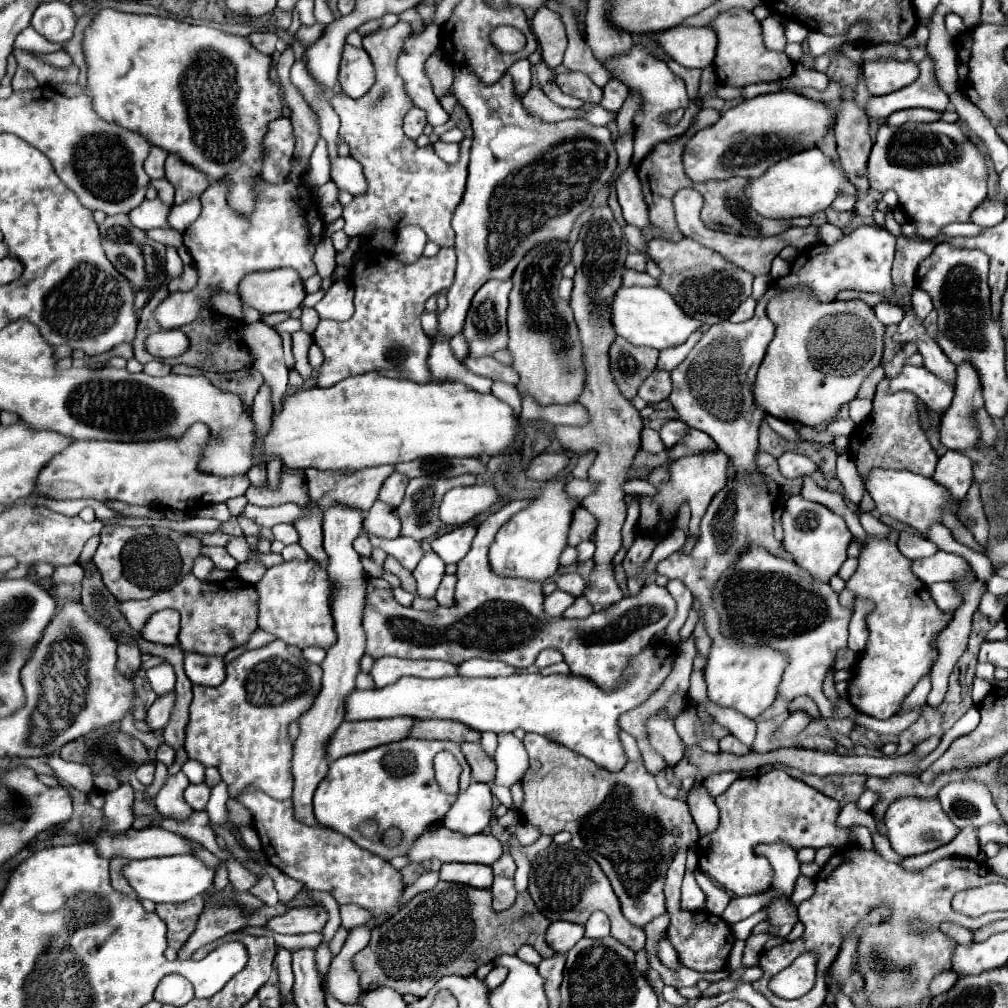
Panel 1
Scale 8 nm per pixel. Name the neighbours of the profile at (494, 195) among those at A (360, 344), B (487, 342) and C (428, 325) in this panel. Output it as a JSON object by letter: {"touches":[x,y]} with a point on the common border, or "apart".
{"A":{"touches":[455,269]},"B":{"touches":[474,296]},"C":{"touches":[438,326]}}

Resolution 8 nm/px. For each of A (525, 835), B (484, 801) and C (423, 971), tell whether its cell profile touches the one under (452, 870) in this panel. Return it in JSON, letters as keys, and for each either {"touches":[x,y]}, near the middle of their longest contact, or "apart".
{"A":"apart","B":"apart","C":{"touches":[465,884]}}

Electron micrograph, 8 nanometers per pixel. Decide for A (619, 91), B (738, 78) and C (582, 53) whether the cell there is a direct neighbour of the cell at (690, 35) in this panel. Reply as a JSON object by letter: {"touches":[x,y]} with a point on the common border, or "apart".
{"A":"apart","B":{"touches":[717,42]},"C":"apart"}

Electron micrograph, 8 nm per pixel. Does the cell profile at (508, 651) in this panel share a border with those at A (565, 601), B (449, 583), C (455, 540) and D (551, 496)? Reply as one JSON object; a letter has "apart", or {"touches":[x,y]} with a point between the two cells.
{"A":{"touches":[546,614]},"B":{"touches":[453,595]},"C":{"touches":[470,545]},"D":{"touches":[493,541]}}

